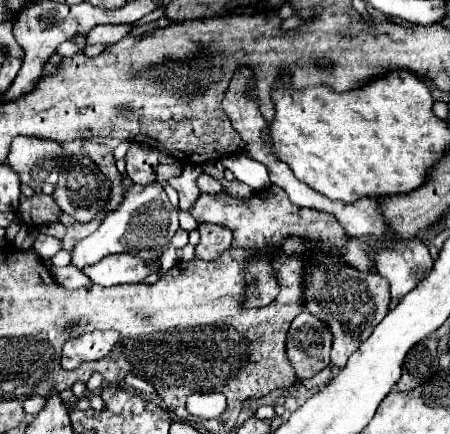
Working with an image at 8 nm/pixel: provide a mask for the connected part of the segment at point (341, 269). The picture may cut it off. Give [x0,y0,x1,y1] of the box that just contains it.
[304,251,388,367]

